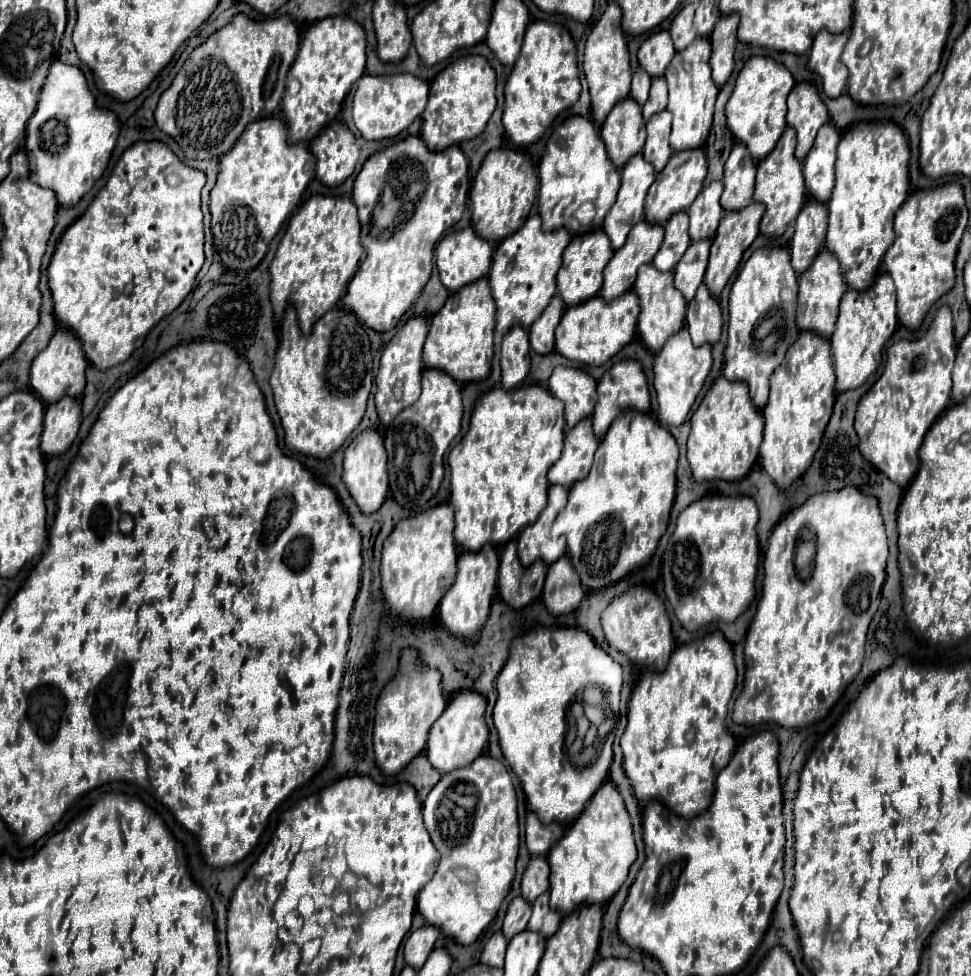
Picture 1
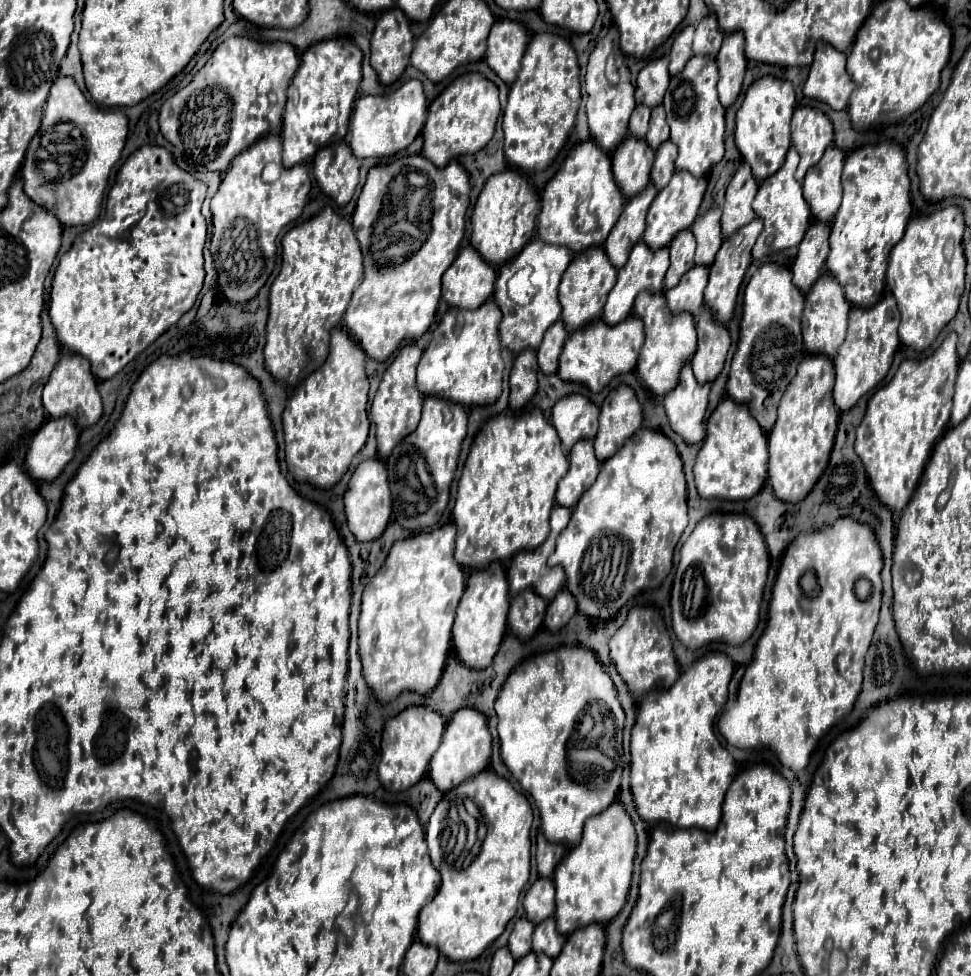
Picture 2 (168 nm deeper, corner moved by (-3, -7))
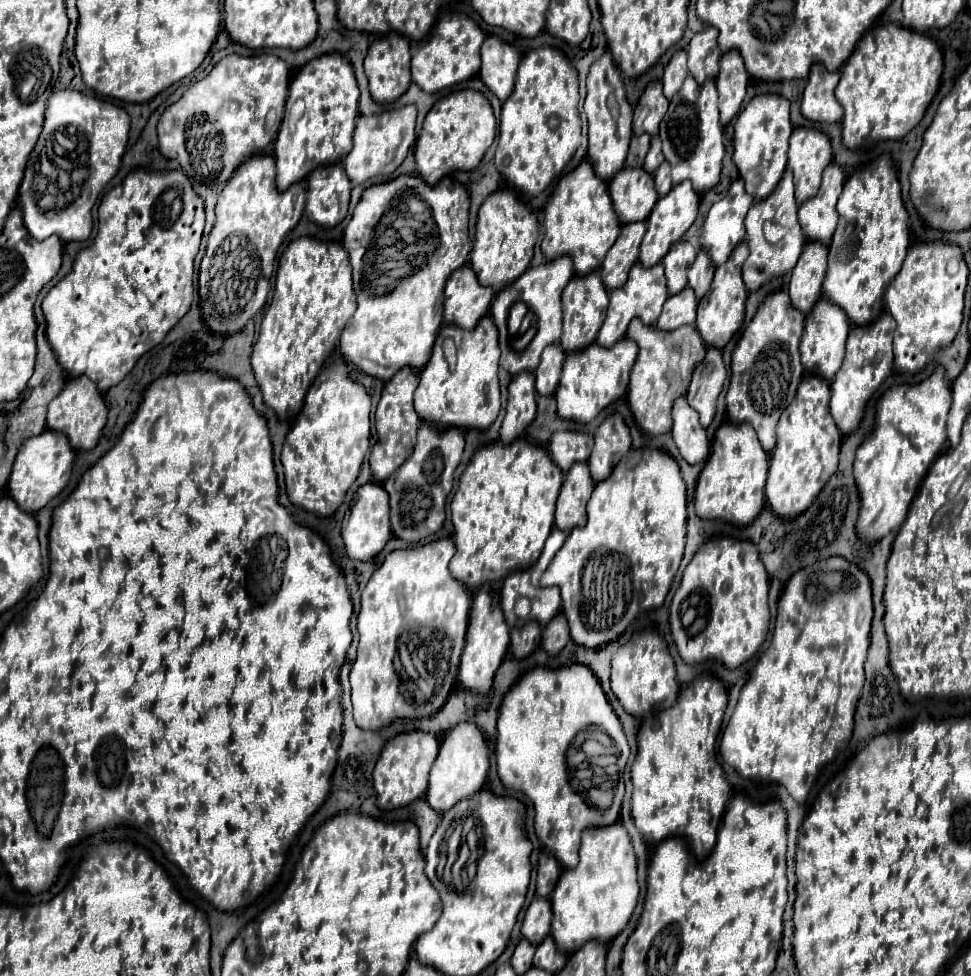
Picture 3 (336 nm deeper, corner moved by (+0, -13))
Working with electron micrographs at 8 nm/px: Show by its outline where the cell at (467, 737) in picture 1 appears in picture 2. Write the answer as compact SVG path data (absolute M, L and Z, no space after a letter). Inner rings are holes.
M459 709L459 713L453 713L451 721L447 723L445 733L441 737L441 745L431 757L429 779L435 783L437 789L447 793L461 781L487 769L489 757L491 757L491 733L487 729L487 719L477 709Z

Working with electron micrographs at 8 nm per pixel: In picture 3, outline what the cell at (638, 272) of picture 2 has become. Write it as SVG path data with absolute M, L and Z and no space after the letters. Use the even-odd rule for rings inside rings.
M636 263L630 269L628 281L620 289L616 289L616 291L610 293L608 313L606 313L604 325L598 331L596 343L600 343L602 347L612 347L612 343L624 339L626 327L628 327L628 323L630 323L632 317L642 319L646 325L654 325L656 319L660 317L660 311L662 311L662 305L664 305L666 299L668 299L668 291L666 291L666 277L664 277L662 263L658 263L658 265L650 267L650 269L644 269L640 263Z

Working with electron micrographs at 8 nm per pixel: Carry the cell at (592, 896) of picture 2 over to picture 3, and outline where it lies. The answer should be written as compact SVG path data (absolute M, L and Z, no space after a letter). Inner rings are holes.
M620 823L604 829L586 829L582 833L578 867L566 869L560 875L550 897L554 913L550 935L554 937L556 949L564 955L574 955L592 939L610 943L630 921L638 895L636 855L626 829Z

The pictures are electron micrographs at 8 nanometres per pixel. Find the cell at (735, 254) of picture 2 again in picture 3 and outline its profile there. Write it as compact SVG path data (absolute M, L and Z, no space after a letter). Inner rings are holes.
M740 243L732 251L728 261L724 265L716 267L716 275L714 275L712 287L698 303L696 327L698 327L700 335L702 335L702 339L706 341L706 345L712 345L716 349L724 349L726 343L742 327L742 321L744 321L744 303L746 303L748 291L746 291L746 285L742 281L742 263L746 261L746 257L748 257L748 245Z

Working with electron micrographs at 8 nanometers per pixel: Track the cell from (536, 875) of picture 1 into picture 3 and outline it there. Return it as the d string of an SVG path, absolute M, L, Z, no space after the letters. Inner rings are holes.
M536 897L526 909L524 923L522 923L522 935L534 945L540 945L550 935L550 923L552 923L550 901Z

